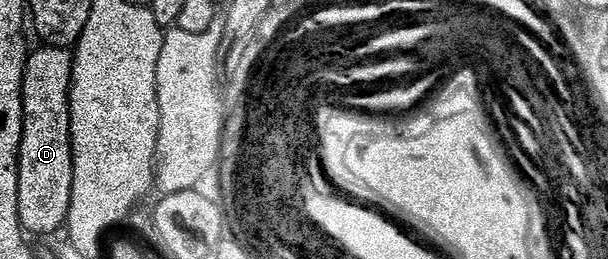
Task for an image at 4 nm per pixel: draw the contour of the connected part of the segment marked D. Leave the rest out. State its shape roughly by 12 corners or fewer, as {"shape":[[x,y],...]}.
{"shape":[[39,46],[23,75],[19,221],[32,237],[73,198],[68,49]]}

